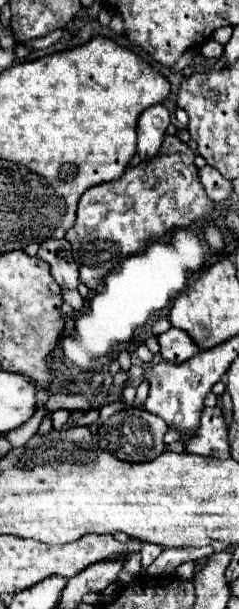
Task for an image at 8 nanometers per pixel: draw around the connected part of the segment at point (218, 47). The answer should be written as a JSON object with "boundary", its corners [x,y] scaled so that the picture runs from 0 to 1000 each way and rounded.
{"boundary":[[[870,66],[837,76],[837,92],[862,95],[862,99],[887,99],[887,95],[921,95],[929,92],[929,72],[912,72],[904,66]]]}

